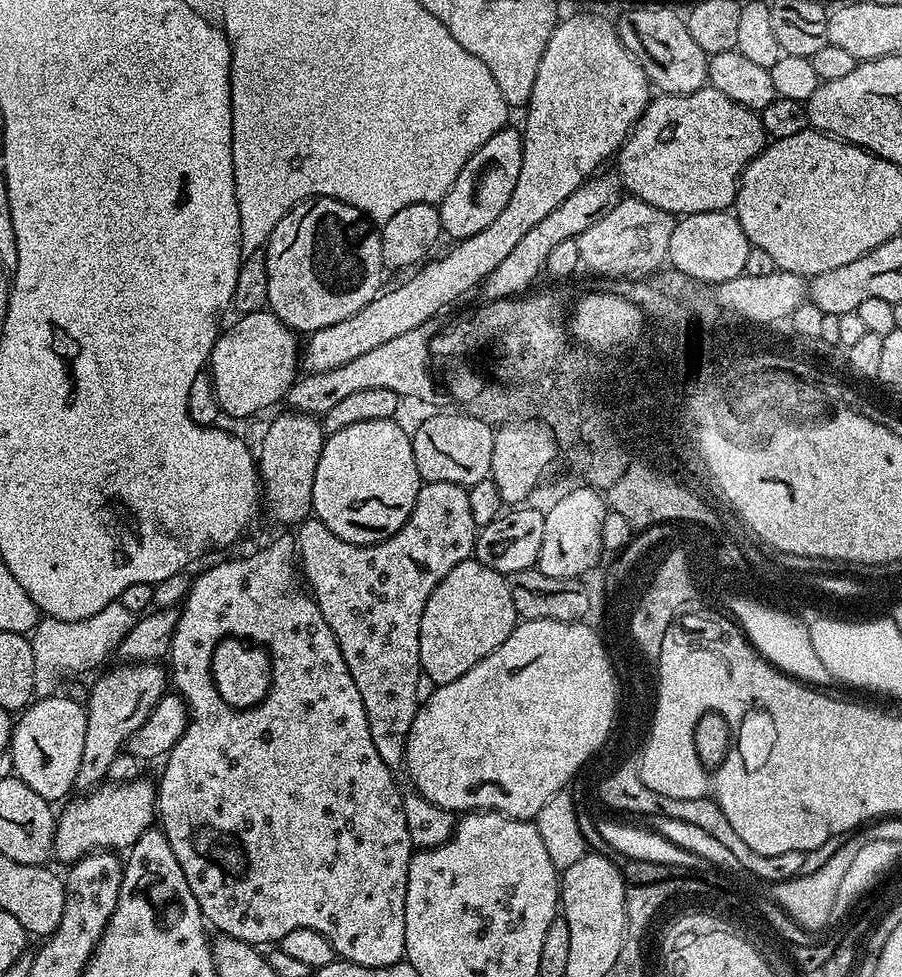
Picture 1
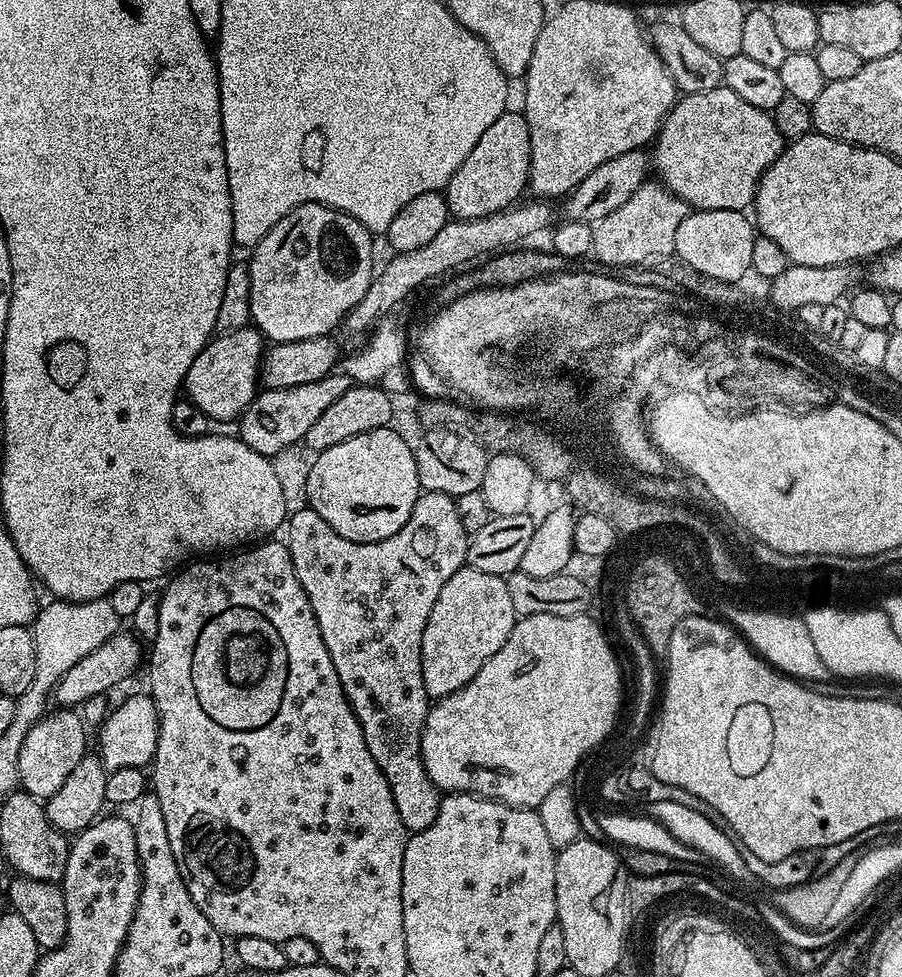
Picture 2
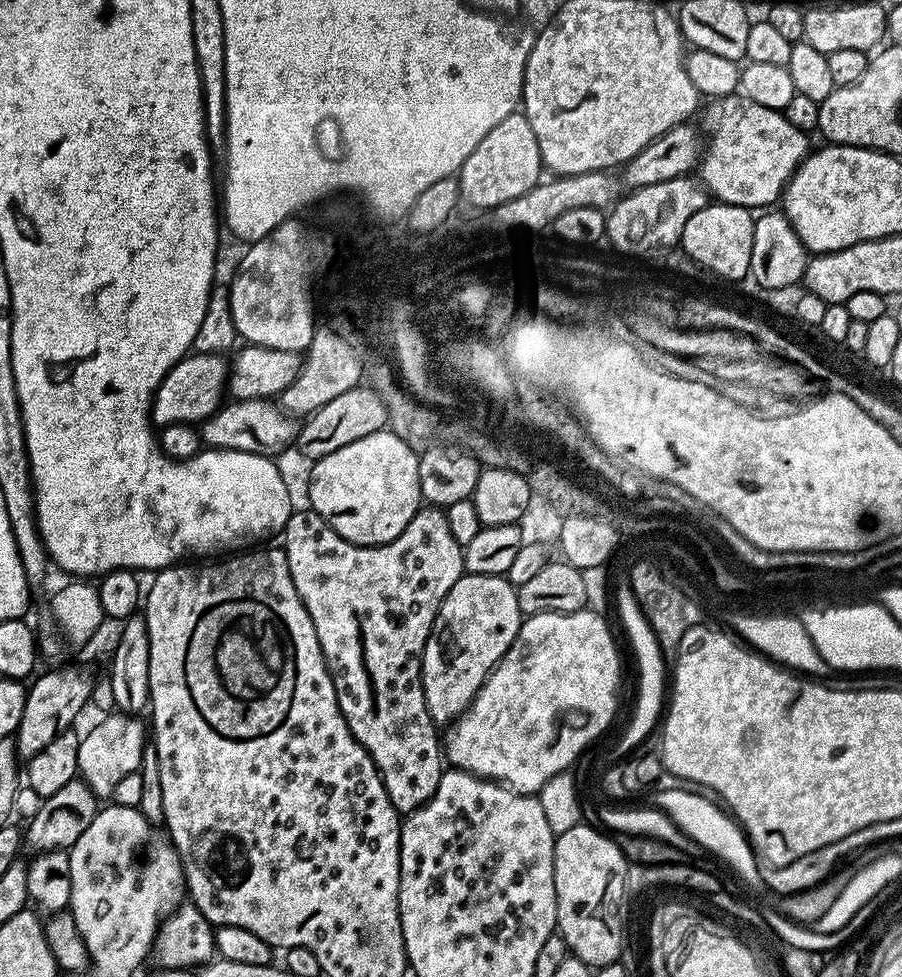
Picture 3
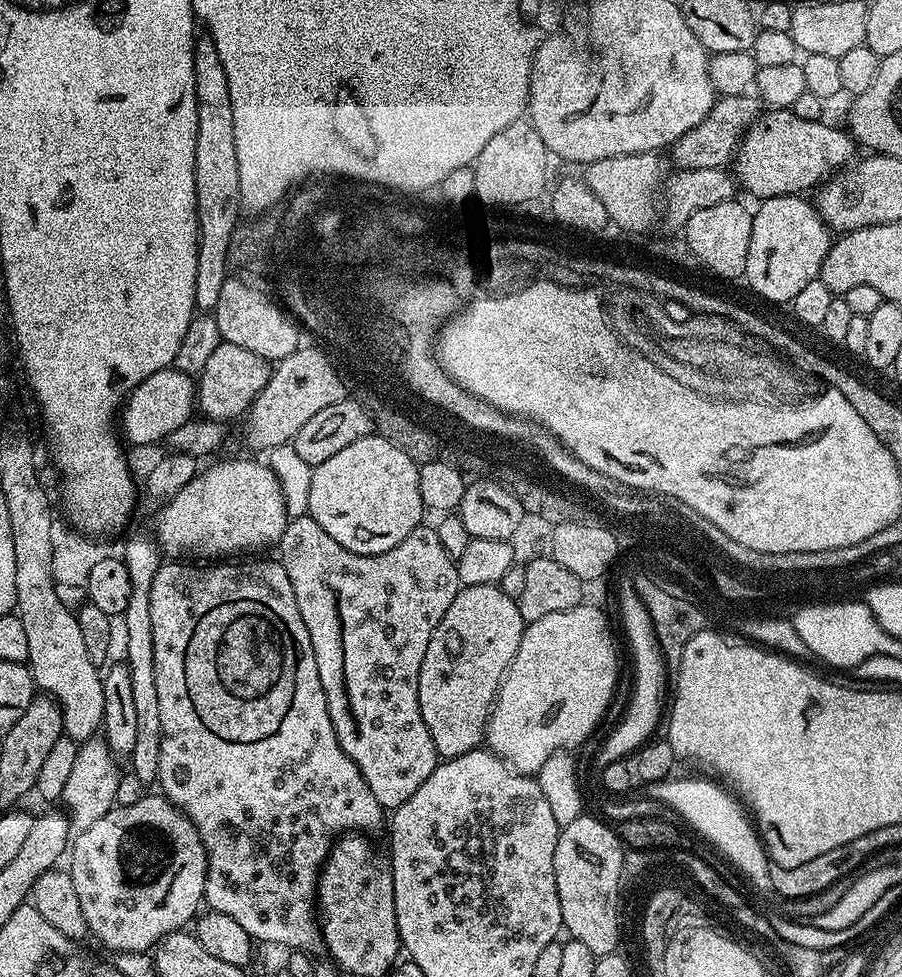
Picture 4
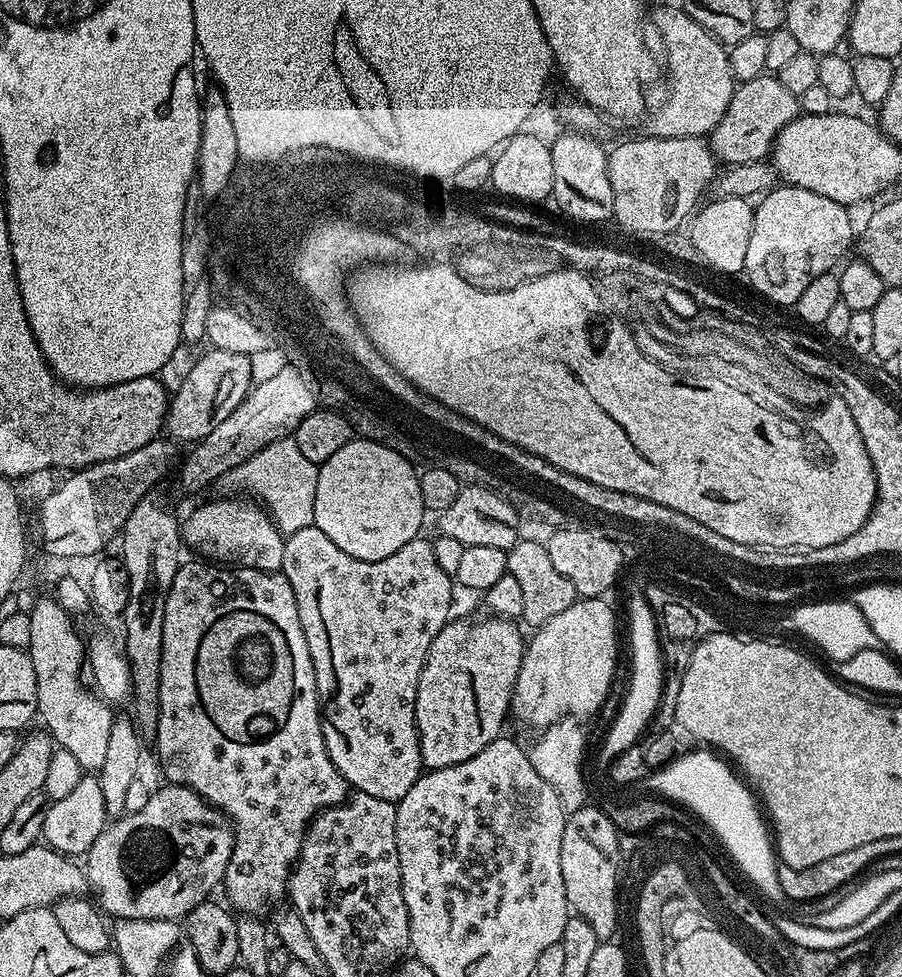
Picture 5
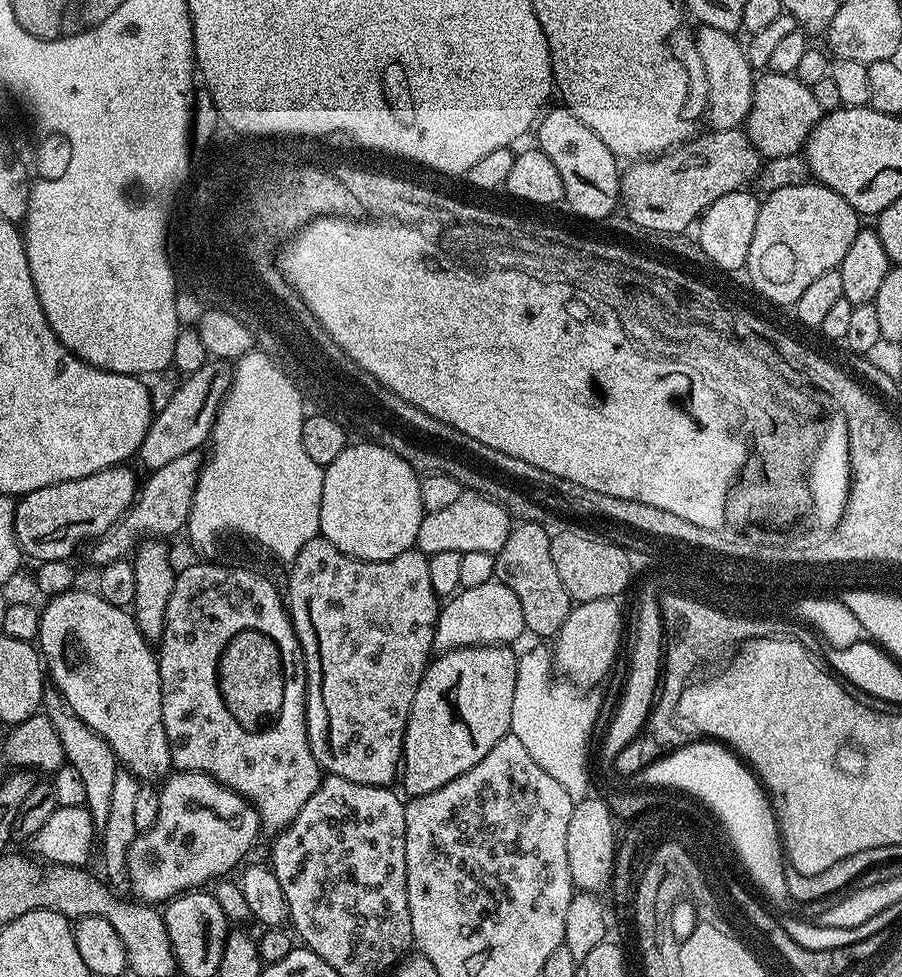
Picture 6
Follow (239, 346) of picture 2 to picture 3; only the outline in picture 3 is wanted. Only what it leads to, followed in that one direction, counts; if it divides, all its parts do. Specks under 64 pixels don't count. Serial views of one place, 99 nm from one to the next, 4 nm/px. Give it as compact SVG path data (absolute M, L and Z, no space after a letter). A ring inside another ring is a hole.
M205 352L199 354L189 354L184 359L174 365L162 378L156 393L152 395L152 422L153 425L163 426L166 424L190 424L195 425L197 422L203 422L208 417L215 414L226 400L226 385L228 383L228 370L230 364L223 355L217 354L211 356Z

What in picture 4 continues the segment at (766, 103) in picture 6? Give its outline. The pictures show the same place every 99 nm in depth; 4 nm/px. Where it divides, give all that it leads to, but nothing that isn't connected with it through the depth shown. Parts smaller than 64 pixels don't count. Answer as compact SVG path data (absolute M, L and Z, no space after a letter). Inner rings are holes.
M755 95L720 96L716 105L694 126L694 130L686 130L682 138L678 138L670 146L672 160L677 169L697 168L698 170L710 170L711 168L723 168L733 163L736 151L740 149L740 141L748 133L748 128L756 117L761 115L762 104Z

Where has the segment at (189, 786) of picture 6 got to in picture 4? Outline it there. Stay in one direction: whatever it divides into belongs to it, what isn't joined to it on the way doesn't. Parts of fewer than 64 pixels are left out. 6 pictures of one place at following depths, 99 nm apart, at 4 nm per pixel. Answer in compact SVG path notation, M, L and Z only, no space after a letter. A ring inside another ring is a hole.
M145 794L141 800L134 802L134 806L111 808L106 814L102 814L102 818L98 818L98 822L94 822L94 826L83 829L70 844L70 860L72 856L70 871L74 882L74 891L78 893L78 903L82 905L82 918L86 918L89 933L93 937L96 935L106 947L113 948L113 953L116 954L121 952L147 953L149 949L159 944L164 936L169 936L171 932L187 929L195 921L204 904L204 886L206 884L208 859L206 858L206 850L204 849L202 838L185 812L181 812L180 809L173 806L163 794L155 795Z

